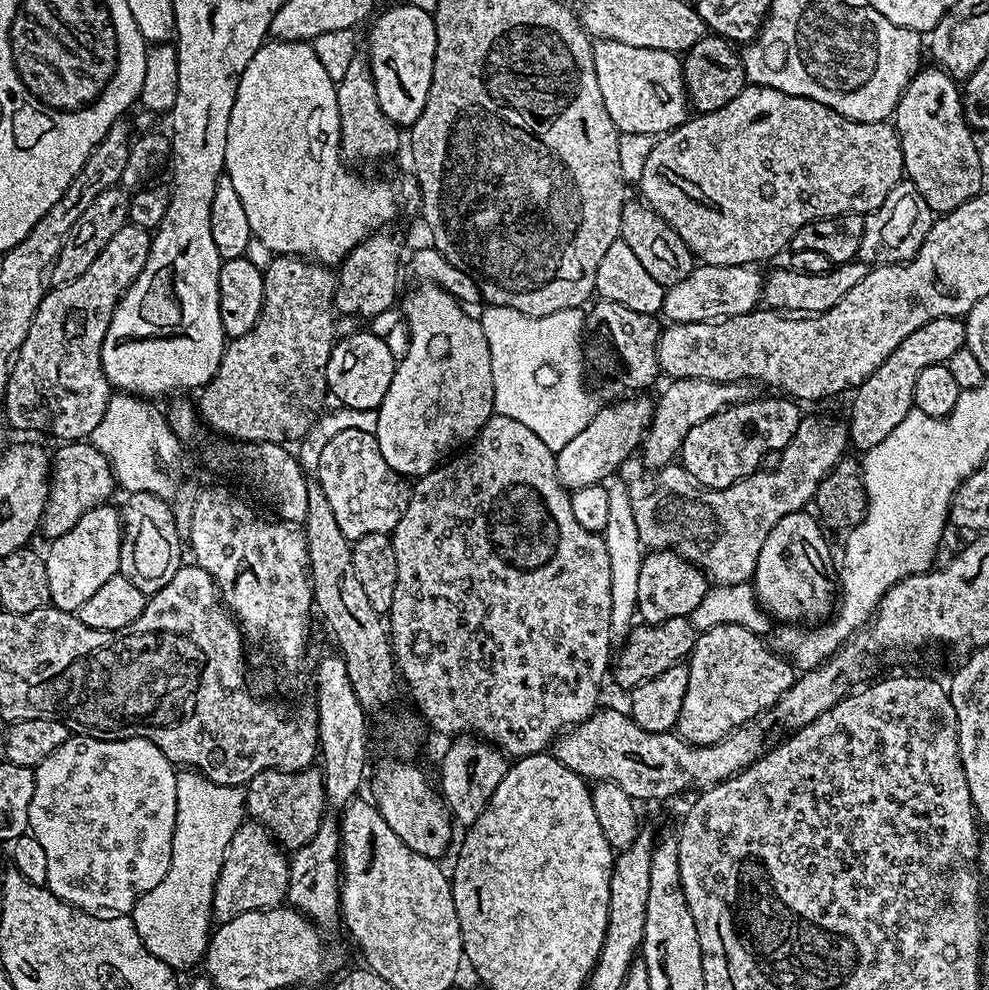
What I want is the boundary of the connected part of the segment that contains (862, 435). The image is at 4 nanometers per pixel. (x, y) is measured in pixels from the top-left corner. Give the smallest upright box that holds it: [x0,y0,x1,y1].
[846,316,964,454]

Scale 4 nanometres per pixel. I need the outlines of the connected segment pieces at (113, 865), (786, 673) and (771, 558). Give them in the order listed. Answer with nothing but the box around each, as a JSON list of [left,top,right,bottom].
[[28,734,178,913],[674,625,797,744],[754,511,834,626]]

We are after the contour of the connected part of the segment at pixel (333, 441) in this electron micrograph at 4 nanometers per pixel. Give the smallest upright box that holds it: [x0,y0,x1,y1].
[315,428,412,538]

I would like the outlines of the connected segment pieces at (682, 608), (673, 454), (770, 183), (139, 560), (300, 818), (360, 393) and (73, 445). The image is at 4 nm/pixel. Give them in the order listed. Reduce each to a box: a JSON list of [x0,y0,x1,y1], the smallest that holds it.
[[636,550,710,624],[642,380,753,469],[638,86,904,266],[119,490,182,594],[242,767,326,850],[326,332,398,412],[39,439,117,541]]

